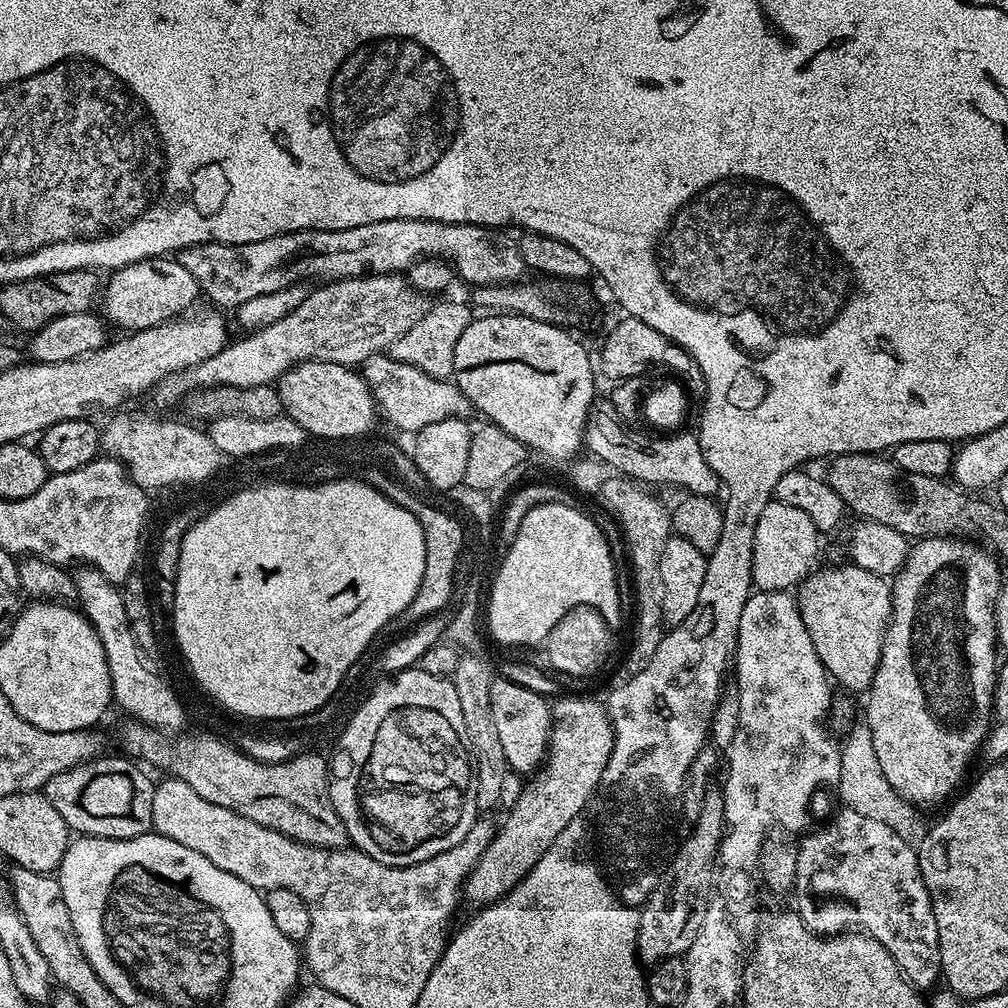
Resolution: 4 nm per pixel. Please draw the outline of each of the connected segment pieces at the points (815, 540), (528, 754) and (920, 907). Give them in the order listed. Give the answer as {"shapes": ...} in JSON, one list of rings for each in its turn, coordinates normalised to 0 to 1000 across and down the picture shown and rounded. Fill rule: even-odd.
{"shapes":[[[[764,499],[752,510],[746,555],[746,577],[756,587],[780,587],[796,579],[811,563],[810,551],[813,548],[814,529],[797,506],[779,500]]],[[[492,673],[486,681],[486,703],[491,723],[494,724],[494,733],[498,736],[503,761],[513,768],[531,767],[541,757],[544,729],[548,727],[548,704],[545,695],[530,685],[512,680],[505,673]]],[[[840,800],[834,803],[818,821],[813,821],[811,825],[803,824],[797,830],[799,833],[793,834],[788,882],[790,908],[796,911],[802,924],[812,929],[820,929],[838,924],[839,917],[833,914],[833,909],[829,906],[834,905],[839,912],[849,916],[846,918],[852,924],[867,930],[882,944],[906,980],[917,982],[916,980],[927,979],[929,972],[931,976],[935,968],[931,919],[927,915],[919,875],[915,875],[915,863],[911,859],[908,840],[879,816],[867,815],[867,812],[855,812],[851,804]]]]}

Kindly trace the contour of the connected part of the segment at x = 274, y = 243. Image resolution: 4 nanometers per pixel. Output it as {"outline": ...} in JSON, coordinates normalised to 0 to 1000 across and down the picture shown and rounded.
{"outline":[[[380,218],[367,220],[363,224],[351,224],[343,228],[319,228],[318,226],[302,226],[299,230],[276,232],[272,236],[260,236],[260,240],[244,240],[243,242],[221,242],[220,240],[204,240],[185,244],[177,252],[178,260],[185,264],[185,269],[192,275],[199,291],[211,298],[218,308],[232,308],[240,304],[240,300],[248,300],[248,296],[256,296],[256,292],[270,292],[272,288],[280,288],[289,282],[310,280],[328,280],[346,278],[352,274],[388,274],[404,271],[414,258],[422,256],[439,256],[447,262],[451,273],[456,274],[464,284],[482,282],[499,282],[507,284],[519,279],[522,265],[518,252],[515,250],[515,237],[504,228],[482,226],[479,222],[443,222],[434,218]]]}

